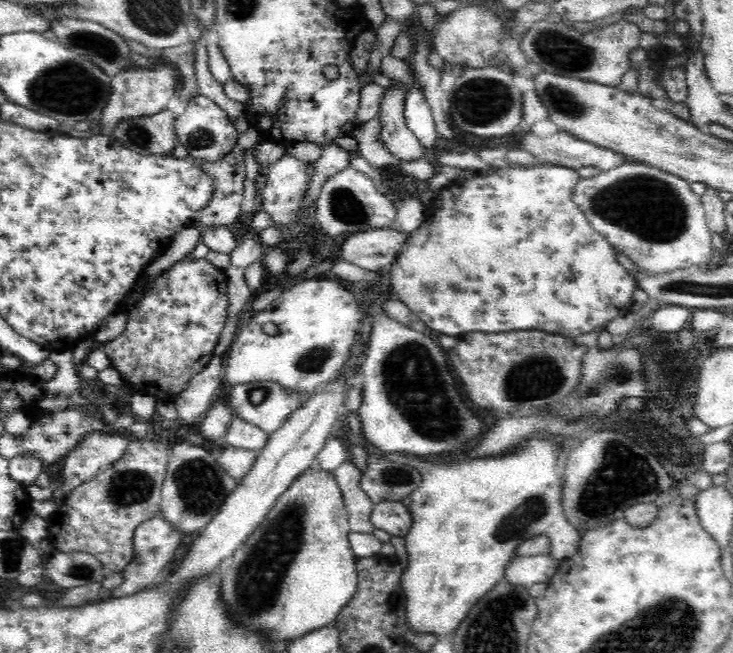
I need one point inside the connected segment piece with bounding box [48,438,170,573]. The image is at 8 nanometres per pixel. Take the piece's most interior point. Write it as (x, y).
(100, 517)

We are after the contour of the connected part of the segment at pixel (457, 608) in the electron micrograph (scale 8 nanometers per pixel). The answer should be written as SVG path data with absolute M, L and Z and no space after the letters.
M528 438L526 442L522 442L516 446L514 452L510 454L500 454L500 456L484 456L484 458L470 458L466 462L448 462L448 464L436 464L433 461L420 461L410 455L400 455L398 453L386 453L382 455L386 460L392 463L411 462L414 467L420 471L422 475L422 482L420 486L411 494L411 504L409 506L412 515L412 528L405 537L406 551L408 551L408 567L403 571L401 576L401 587L406 597L405 604L405 623L408 628L414 632L422 632L422 634L436 634L436 636L444 636L444 634L454 634L458 630L458 625L466 615L470 612L470 608L478 603L490 590L503 581L505 576L506 563L515 557L518 546L529 540L534 536L548 536L551 538L551 556L556 557L559 561L574 557L578 553L581 544L581 535L578 529L575 529L570 521L566 518L562 506L562 493L563 493L563 466L558 471L558 464L560 464L561 454L563 448L561 444L554 444L550 440L538 440L538 438Z

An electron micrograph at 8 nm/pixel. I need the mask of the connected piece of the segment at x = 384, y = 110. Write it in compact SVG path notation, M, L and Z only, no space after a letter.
M400 83L402 88L385 88L384 98L380 101L381 139L386 148L402 162L414 162L426 155L433 155L440 150L426 149L418 137L408 129L404 117L406 85Z

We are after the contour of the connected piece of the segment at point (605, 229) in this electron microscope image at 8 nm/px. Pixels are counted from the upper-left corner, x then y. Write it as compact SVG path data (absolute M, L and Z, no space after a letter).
M628 161L606 172L602 171L596 176L580 179L576 183L574 192L572 192L572 201L578 208L582 209L582 212L588 217L592 228L596 232L599 232L611 244L627 265L637 266L639 270L643 270L646 274L668 274L668 272L674 272L674 270L682 268L690 268L691 266L702 264L702 262L708 264L712 256L716 253L712 247L713 232L709 229L704 205L701 202L701 197L692 192L691 183L679 176L647 165L646 163Z

